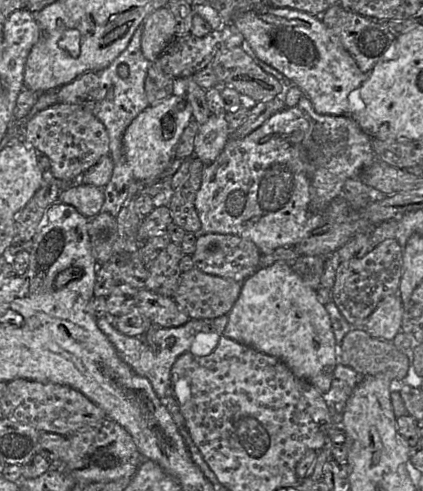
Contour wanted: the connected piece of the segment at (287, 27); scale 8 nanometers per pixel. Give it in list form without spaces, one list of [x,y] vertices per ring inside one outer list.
[[[270,7],[268,10],[253,10],[241,14],[233,23],[254,52],[255,58],[294,81],[310,99],[318,114],[348,115],[348,95],[358,89],[368,75],[360,71],[338,36],[322,22],[320,17],[292,8]]]

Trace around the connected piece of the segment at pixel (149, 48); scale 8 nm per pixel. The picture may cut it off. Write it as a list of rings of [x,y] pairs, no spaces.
[[[168,6],[153,11],[144,20],[141,48],[144,57],[155,62],[176,36],[176,22]]]

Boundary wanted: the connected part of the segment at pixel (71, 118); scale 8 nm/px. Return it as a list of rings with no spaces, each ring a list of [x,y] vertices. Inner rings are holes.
[[[55,103],[30,118],[23,127],[23,141],[50,160],[50,171],[59,180],[78,180],[110,153],[107,130],[82,104]]]

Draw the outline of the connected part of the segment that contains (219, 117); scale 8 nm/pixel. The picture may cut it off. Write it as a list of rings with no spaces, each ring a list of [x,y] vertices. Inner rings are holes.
[[[225,113],[212,114],[200,125],[195,138],[194,156],[205,165],[213,163],[223,151],[230,138]]]

